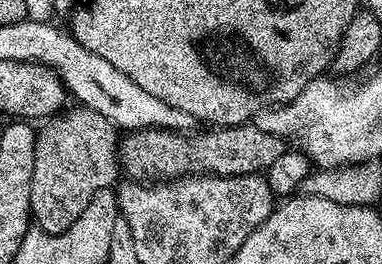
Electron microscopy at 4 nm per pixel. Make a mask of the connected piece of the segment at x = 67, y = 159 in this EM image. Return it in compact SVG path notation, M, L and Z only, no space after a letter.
M82 105L72 108L48 118L35 136L33 185L29 189L31 218L34 226L50 235L67 231L85 213L85 205L99 191L114 188L121 175L121 139L115 136L117 129L93 109Z

